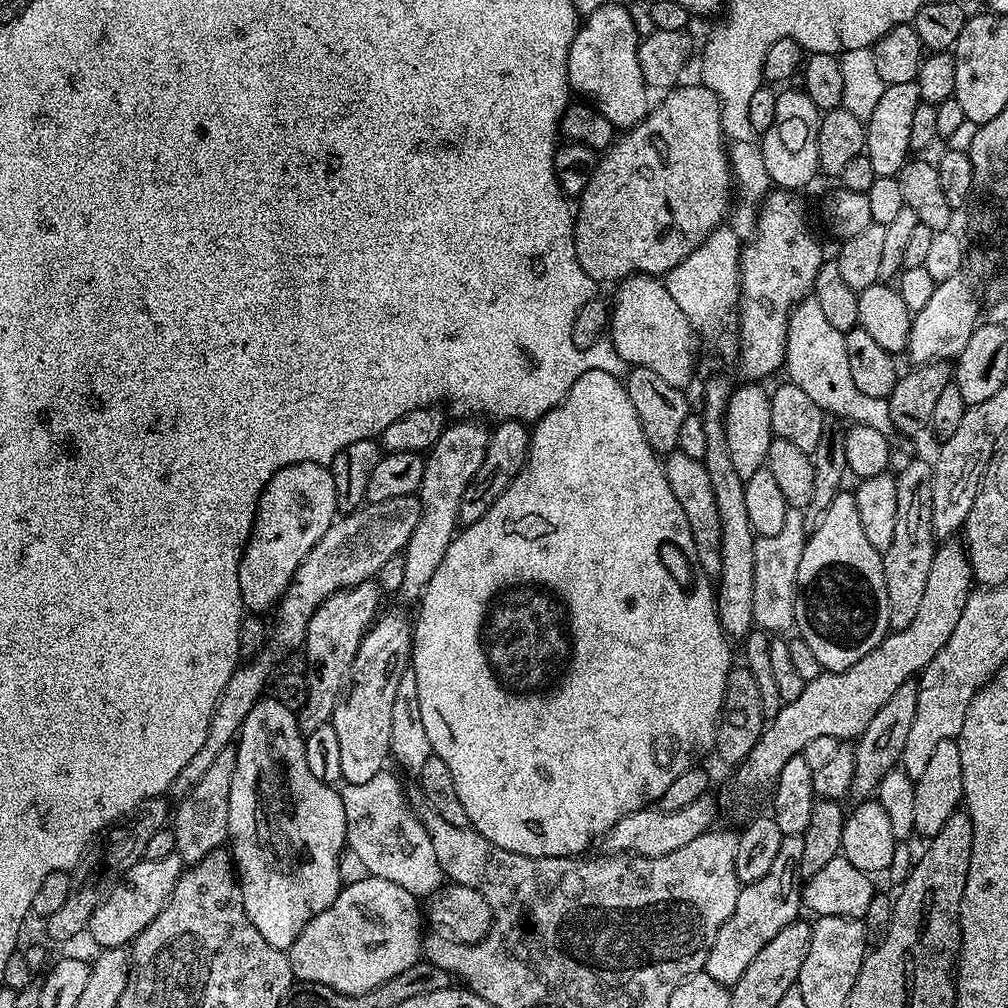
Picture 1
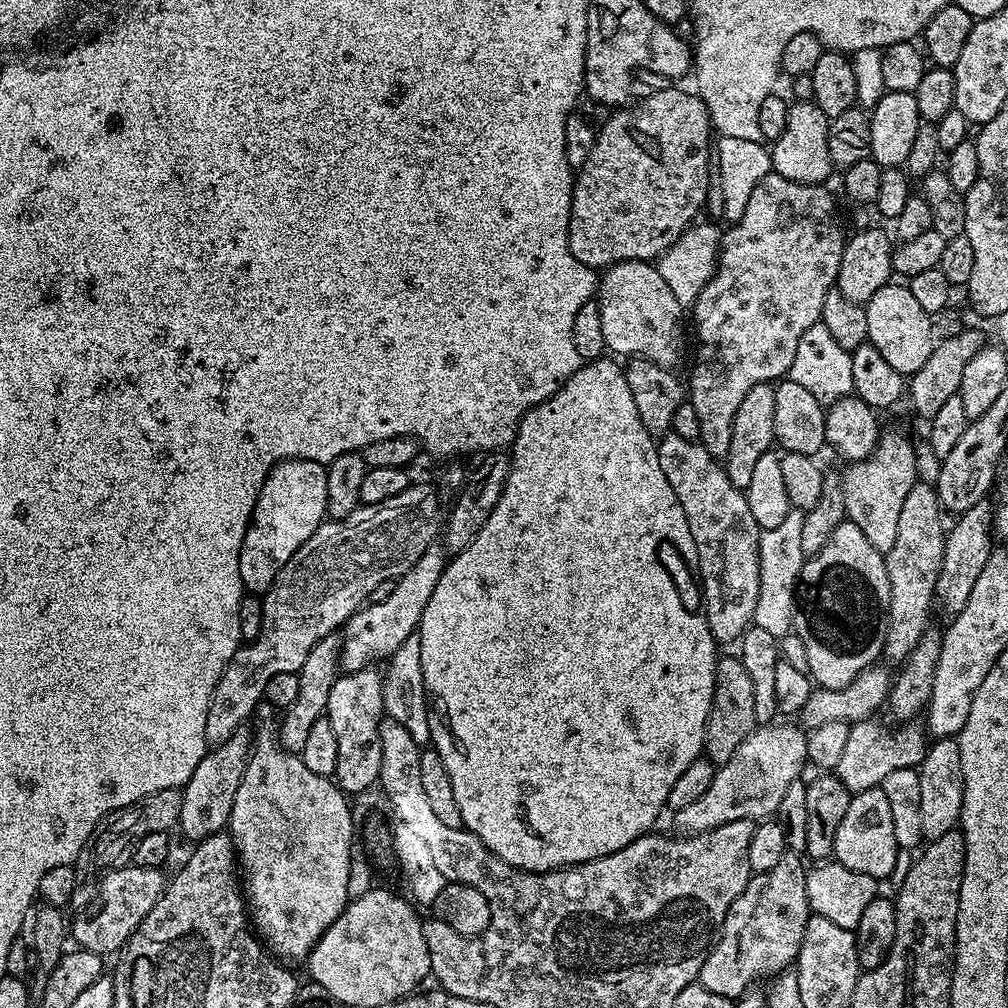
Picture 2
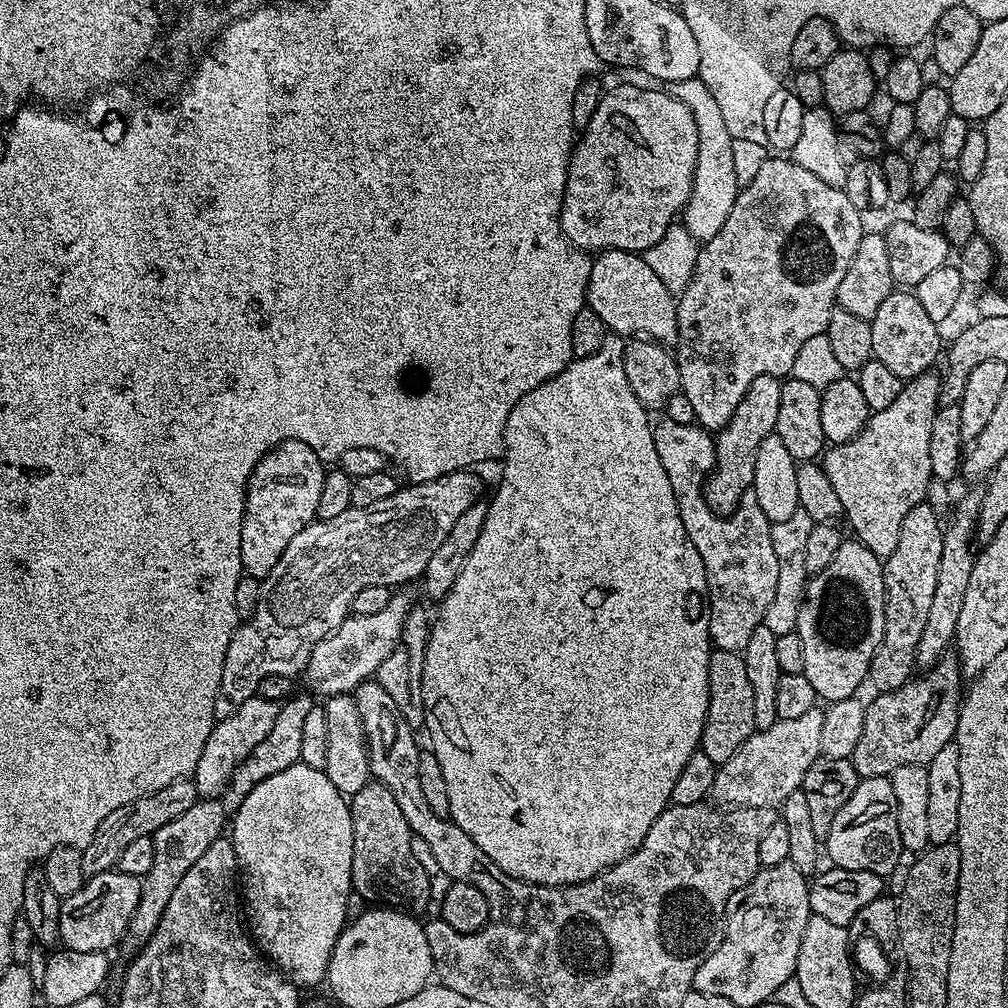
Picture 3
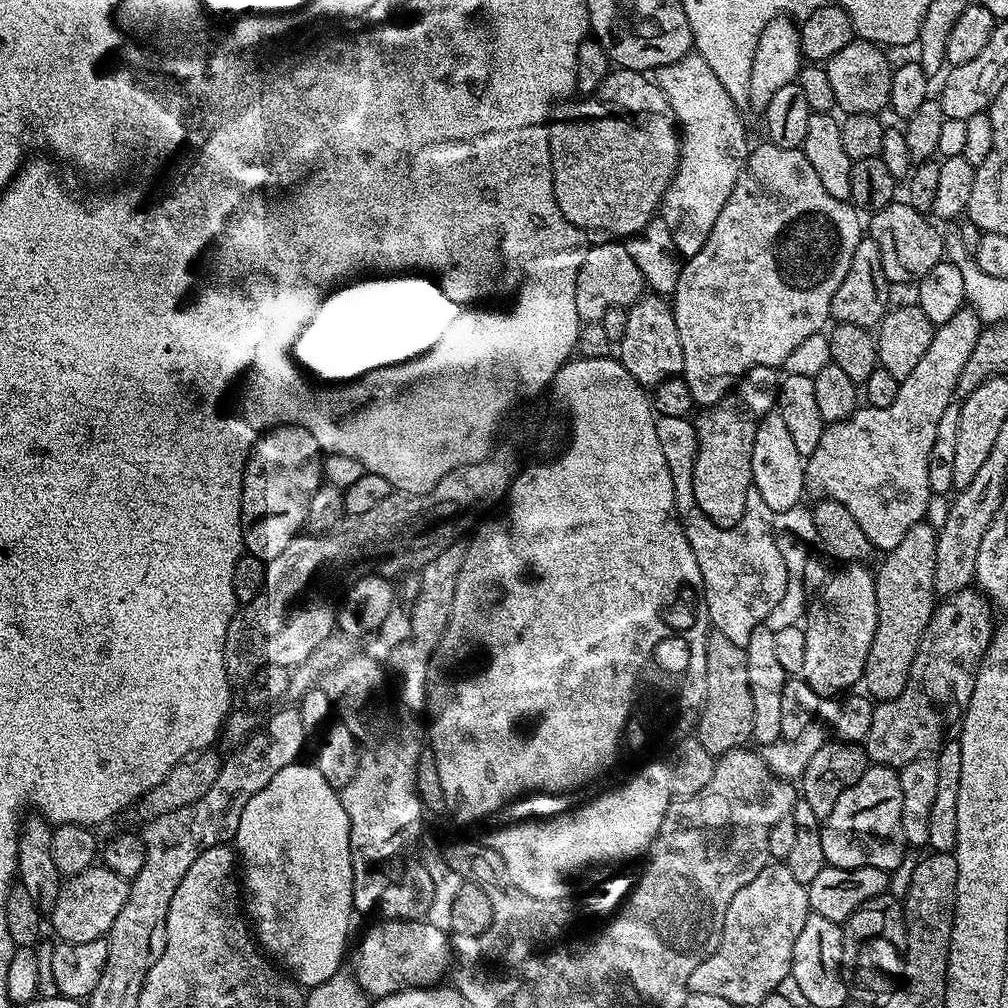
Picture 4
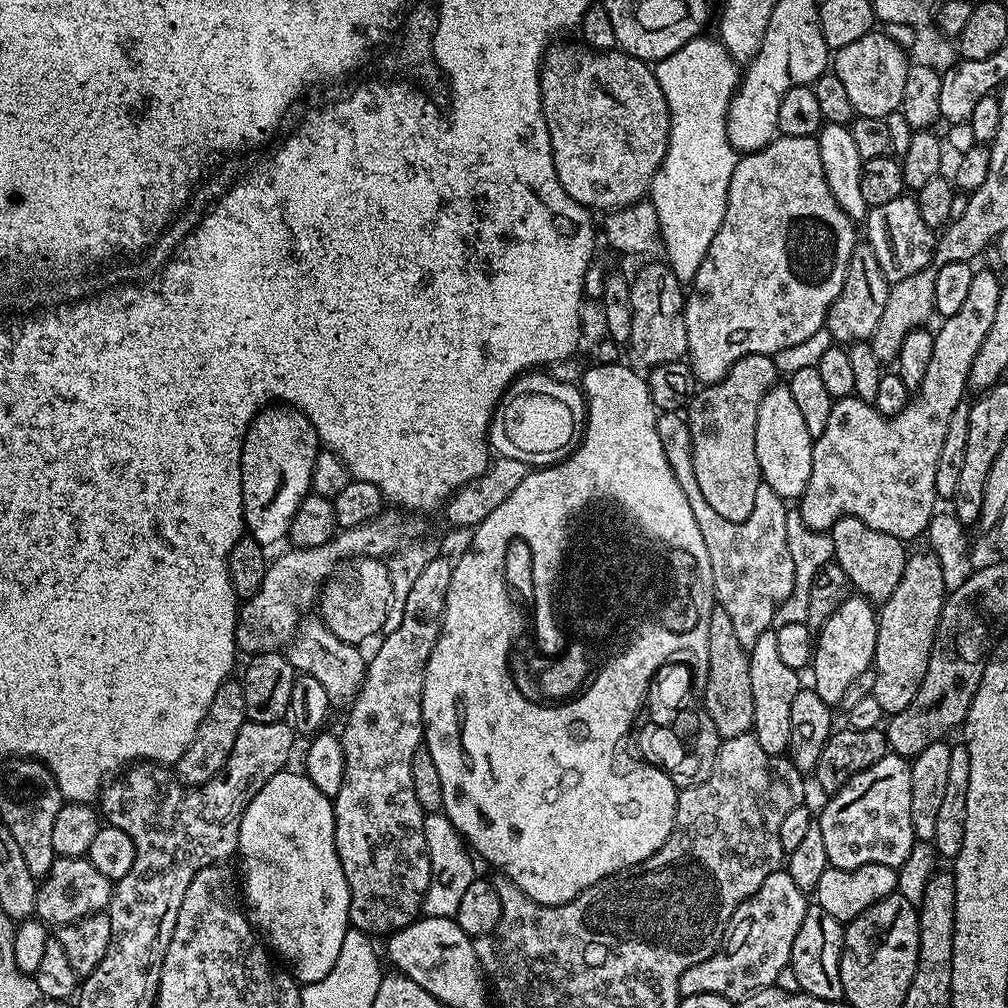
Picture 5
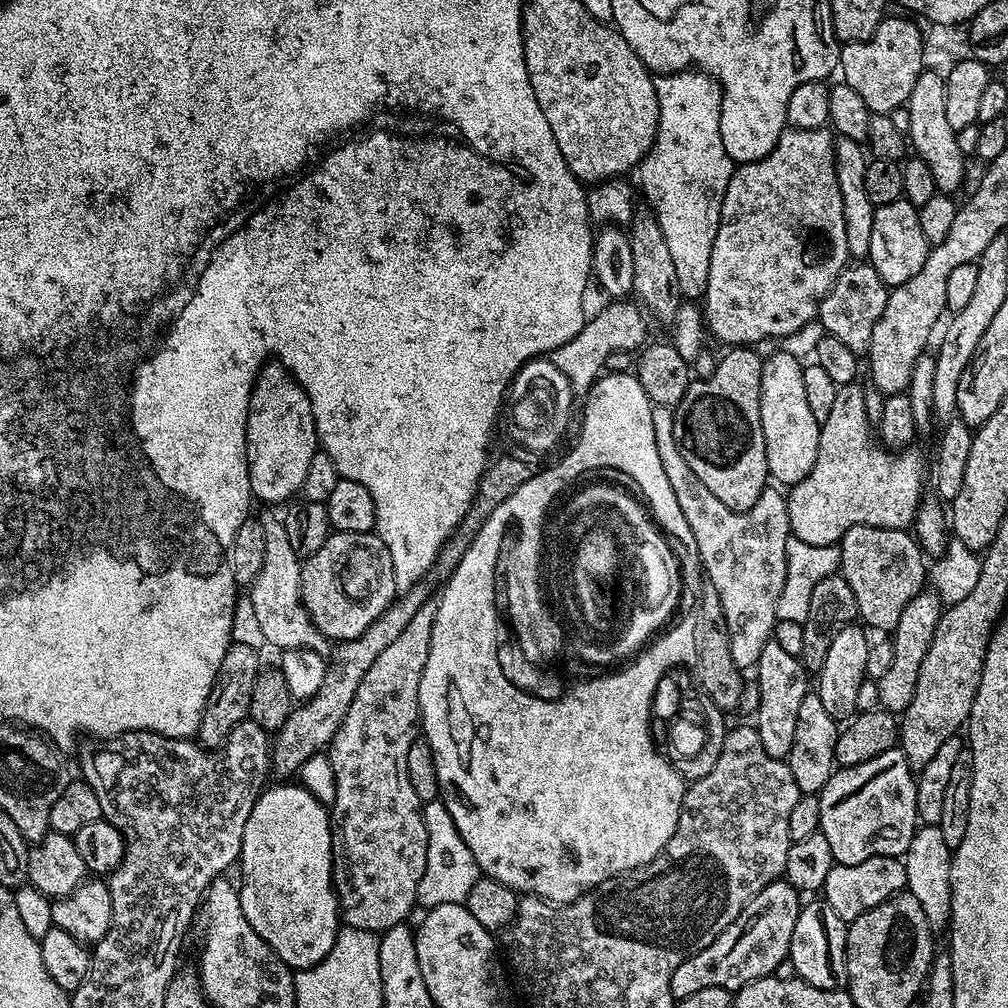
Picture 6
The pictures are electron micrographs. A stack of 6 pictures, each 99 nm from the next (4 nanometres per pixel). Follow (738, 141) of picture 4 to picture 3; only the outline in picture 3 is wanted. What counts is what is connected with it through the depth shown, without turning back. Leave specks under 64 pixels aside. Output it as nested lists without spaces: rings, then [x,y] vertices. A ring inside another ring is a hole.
[[[699,78],[677,80],[671,85],[670,95],[678,98],[694,114],[694,122],[698,126],[698,162],[694,166],[694,178],[690,198],[684,206],[682,223],[684,228],[697,242],[714,238],[718,230],[726,223],[730,210],[740,191],[741,181],[736,181],[736,149],[728,130],[725,119],[722,118],[718,105],[710,90]]]

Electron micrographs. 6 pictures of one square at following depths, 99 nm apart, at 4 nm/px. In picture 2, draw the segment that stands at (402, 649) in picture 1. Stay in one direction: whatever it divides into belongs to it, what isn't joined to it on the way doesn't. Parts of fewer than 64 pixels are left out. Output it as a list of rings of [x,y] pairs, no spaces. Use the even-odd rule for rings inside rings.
[[[367,667],[357,672],[344,672],[337,675],[334,686],[330,686],[330,698],[328,699],[328,710],[326,718],[330,726],[334,726],[334,739],[338,742],[338,766],[334,783],[341,792],[353,794],[352,792],[364,792],[367,788],[375,789],[380,779],[382,770],[382,742],[380,741],[380,721],[385,719],[384,678],[375,667]]]

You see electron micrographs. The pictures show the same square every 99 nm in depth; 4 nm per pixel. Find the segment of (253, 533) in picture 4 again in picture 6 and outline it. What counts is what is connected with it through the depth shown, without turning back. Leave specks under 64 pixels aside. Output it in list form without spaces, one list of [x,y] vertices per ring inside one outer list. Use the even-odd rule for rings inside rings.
[[[279,362],[265,363],[256,376],[256,385],[252,388],[246,418],[246,454],[248,455],[248,473],[253,497],[257,501],[265,500],[268,504],[281,503],[280,505],[283,505],[285,502],[291,501],[303,489],[304,479],[310,470],[310,462],[317,451],[314,410],[310,406],[310,398],[306,394],[306,390],[302,390],[302,386],[283,364]]]

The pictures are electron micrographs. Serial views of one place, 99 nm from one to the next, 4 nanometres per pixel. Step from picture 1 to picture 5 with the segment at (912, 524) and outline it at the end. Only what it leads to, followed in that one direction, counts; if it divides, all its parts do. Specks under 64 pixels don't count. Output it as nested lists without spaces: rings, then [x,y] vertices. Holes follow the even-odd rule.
[[[913,551],[909,555],[894,594],[878,608],[876,649],[872,659],[875,679],[871,695],[878,698],[878,706],[882,706],[888,716],[906,710],[906,706],[914,702],[914,694],[918,694],[918,686],[922,686],[922,678],[926,678],[936,627],[944,609],[946,589],[942,566],[932,551],[923,551]]]

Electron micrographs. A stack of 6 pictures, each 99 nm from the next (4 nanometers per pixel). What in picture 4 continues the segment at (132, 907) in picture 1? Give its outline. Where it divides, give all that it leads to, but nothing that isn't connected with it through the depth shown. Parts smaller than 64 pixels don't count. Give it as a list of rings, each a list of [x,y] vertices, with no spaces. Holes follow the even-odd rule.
[[[93,866],[82,870],[82,874],[67,877],[50,913],[52,928],[60,935],[59,939],[66,944],[85,944],[107,937],[114,918],[126,906],[128,885],[129,881],[103,866]]]

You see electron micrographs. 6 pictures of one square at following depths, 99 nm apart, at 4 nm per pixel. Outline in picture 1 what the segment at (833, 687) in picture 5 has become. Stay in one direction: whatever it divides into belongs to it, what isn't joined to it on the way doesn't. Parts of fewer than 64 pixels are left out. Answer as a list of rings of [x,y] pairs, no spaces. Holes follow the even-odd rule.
[[[843,490],[837,494],[829,508],[825,510],[820,524],[810,532],[804,541],[802,562],[798,562],[796,579],[796,623],[794,625],[799,639],[810,646],[814,658],[818,658],[825,672],[841,672],[858,658],[866,658],[883,642],[890,632],[890,602],[886,594],[884,577],[884,558],[881,552],[866,538],[862,531],[862,518],[858,518],[858,502],[851,491]]]

